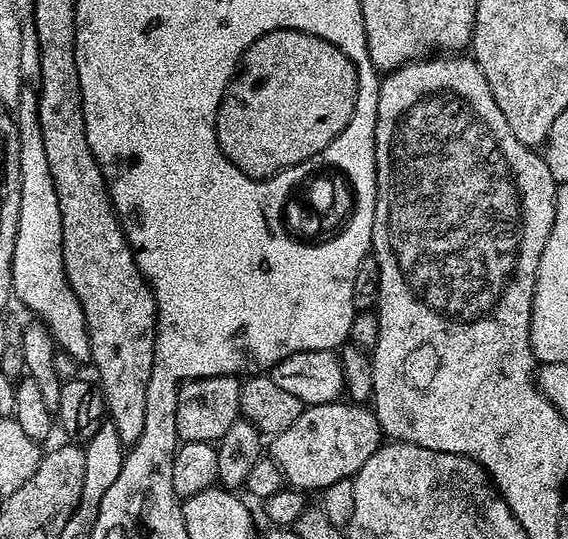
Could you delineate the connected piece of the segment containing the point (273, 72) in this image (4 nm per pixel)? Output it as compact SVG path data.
M276 29L251 43L217 108L217 142L223 155L249 177L293 166L293 161L317 153L329 137L349 126L357 102L357 69L339 47L319 35L298 29Z

